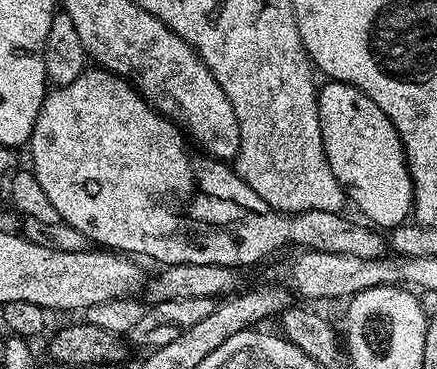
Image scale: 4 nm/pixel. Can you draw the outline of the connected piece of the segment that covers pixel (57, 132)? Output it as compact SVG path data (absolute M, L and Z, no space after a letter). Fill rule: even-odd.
M87 67L84 68L82 75L77 79L73 79L73 83L52 88L47 96L44 97L41 103L41 111L37 115L37 123L33 123L33 131L31 132L29 142L31 165L29 165L29 169L30 172L35 174L37 183L41 183L49 203L53 203L53 208L57 210L59 220L64 221L69 227L81 231L81 235L85 235L88 242L94 243L96 246L108 251L118 251L124 255L134 255L139 259L152 257L153 260L160 261L158 264L163 267L169 265L192 265L193 263L213 263L214 265L229 265L232 267L255 265L258 261L269 256L270 253L277 252L282 245L299 245L295 247L302 247L304 250L316 253L357 255L357 259L365 259L366 261L384 256L384 238L382 241L378 237L380 234L374 228L368 227L366 224L363 224L364 226L358 225L357 222L343 217L344 214L342 212L330 213L320 209L310 209L304 213L281 213L278 209L269 207L269 203L265 203L265 199L261 199L261 195L257 195L257 191L253 191L253 187L246 185L230 164L224 163L202 151L191 153L190 148L192 149L192 146L189 144L183 130L174 121L170 121L167 117L162 117L135 90L134 85L130 81L124 81L122 77L117 76L115 73L110 73L109 70L102 67Z

